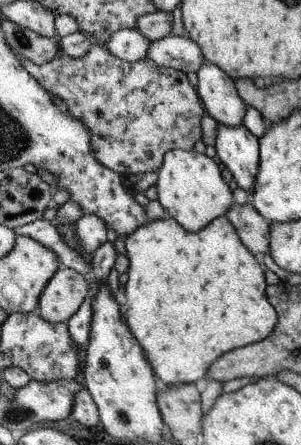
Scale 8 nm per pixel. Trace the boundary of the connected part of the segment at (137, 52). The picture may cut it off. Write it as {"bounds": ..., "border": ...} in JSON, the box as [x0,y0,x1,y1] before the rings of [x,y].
{"bounds":[105,29,152,61],"border":[[[124,29],[115,33],[105,44],[113,55],[125,61],[148,59],[148,49],[152,41],[136,29]]]}

